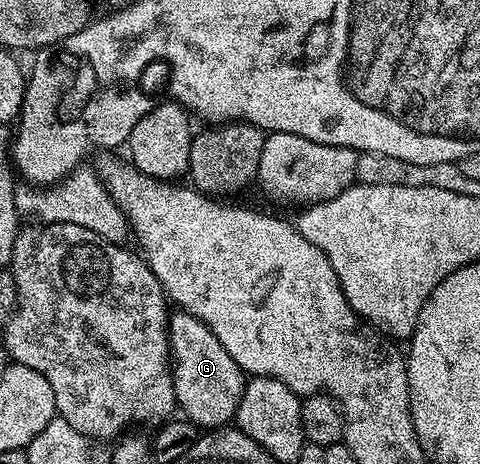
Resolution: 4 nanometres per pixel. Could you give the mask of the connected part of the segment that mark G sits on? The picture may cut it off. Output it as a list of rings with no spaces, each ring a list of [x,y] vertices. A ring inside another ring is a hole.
[[[176,312],[168,320],[168,344],[172,356],[172,379],[176,393],[176,405],[182,411],[183,417],[201,428],[215,428],[229,425],[236,417],[236,409],[244,395],[246,375],[238,364],[234,364],[234,356],[218,344],[218,336],[202,320],[192,314]]]

